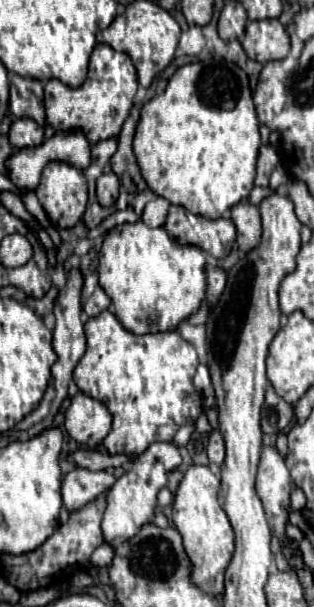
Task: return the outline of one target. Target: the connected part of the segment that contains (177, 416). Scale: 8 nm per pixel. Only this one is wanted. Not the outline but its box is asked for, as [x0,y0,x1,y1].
[74,311,204,455]

